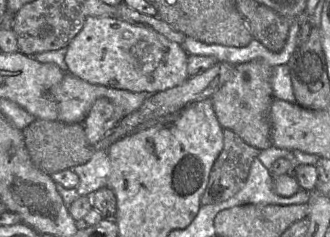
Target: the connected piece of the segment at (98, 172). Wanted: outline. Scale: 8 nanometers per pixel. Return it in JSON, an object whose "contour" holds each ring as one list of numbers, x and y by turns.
{"contour":[[94,150,85,164,71,168,79,177,76,191,79,196,92,196,99,189,107,187,111,172,108,153,105,150]]}

